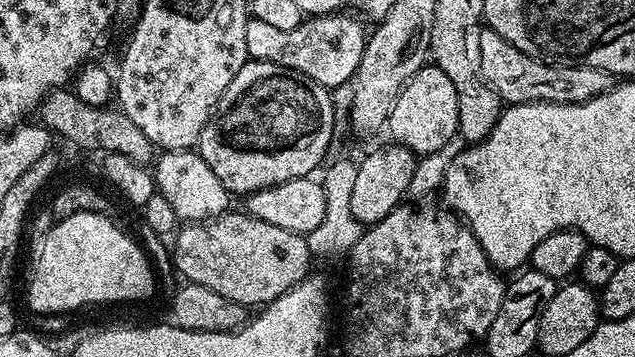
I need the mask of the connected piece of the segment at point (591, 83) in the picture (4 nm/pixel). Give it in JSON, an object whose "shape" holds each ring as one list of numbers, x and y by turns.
{"shape":[[484,30,480,36,480,56,478,52,478,71,489,86,500,95,505,105,513,104,581,104,613,87,614,77,598,66,549,62,518,50,506,38,491,30]]}

